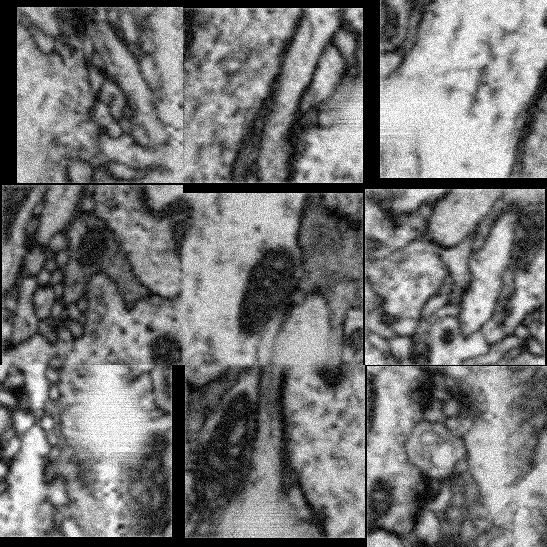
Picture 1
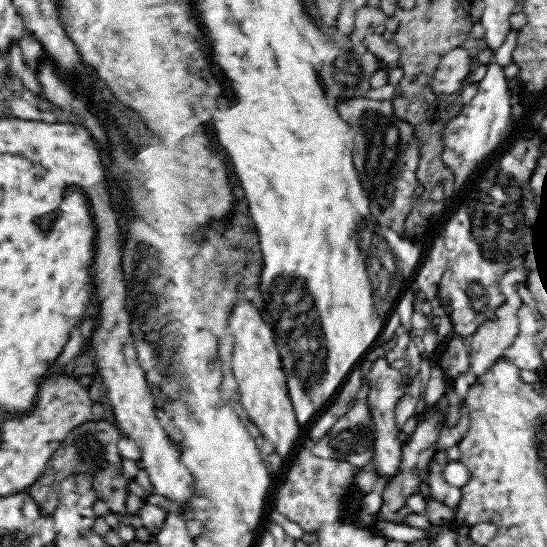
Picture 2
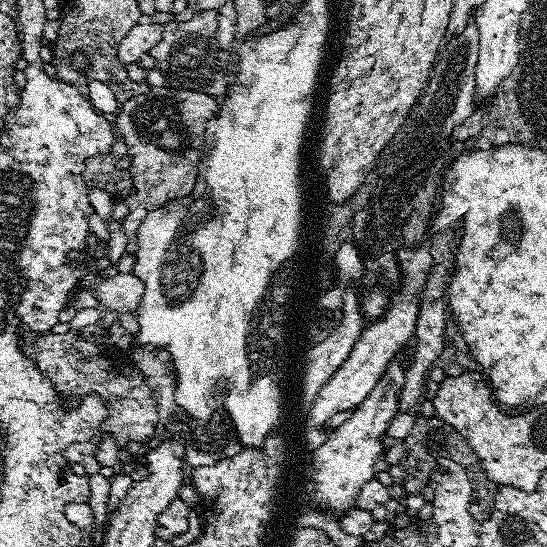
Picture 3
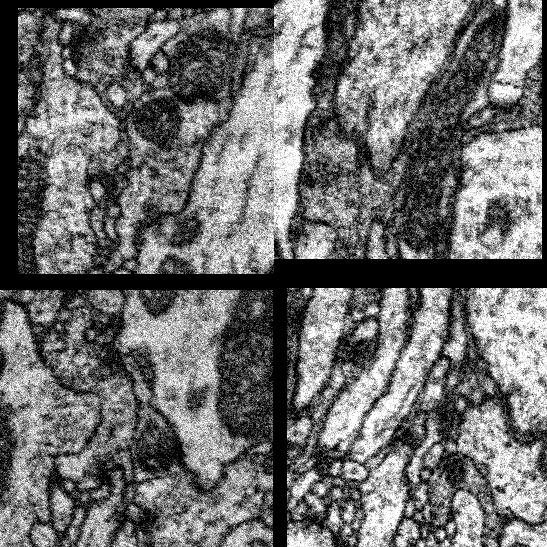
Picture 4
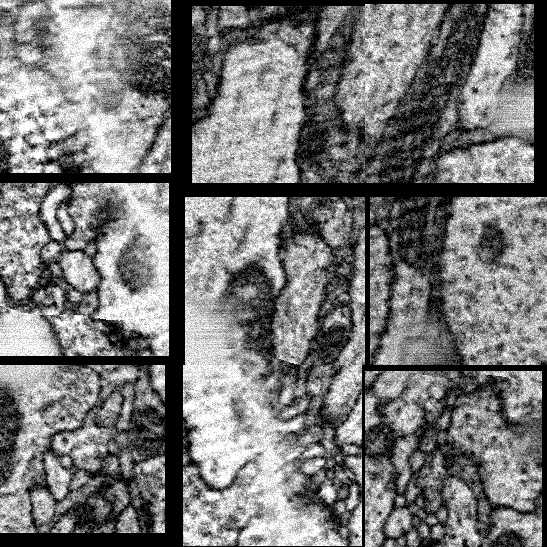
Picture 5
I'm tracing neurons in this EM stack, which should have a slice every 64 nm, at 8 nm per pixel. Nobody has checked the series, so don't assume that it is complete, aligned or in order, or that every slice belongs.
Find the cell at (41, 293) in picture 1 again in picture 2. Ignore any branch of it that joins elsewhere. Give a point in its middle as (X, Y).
(153, 516)

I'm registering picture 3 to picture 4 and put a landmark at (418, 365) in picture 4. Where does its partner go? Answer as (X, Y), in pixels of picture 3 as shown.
(389, 336)

